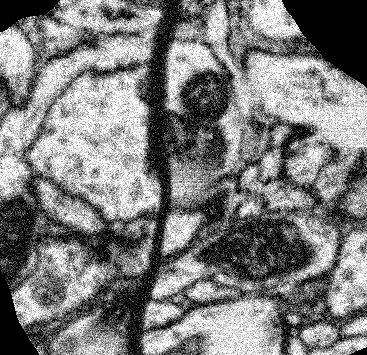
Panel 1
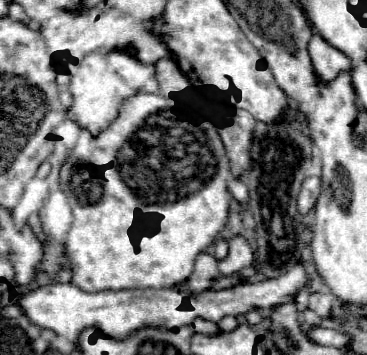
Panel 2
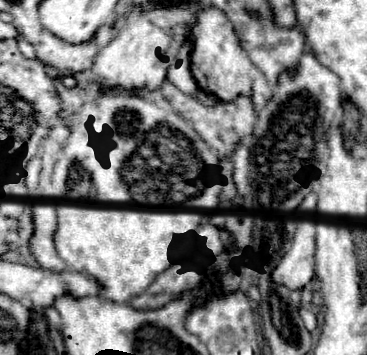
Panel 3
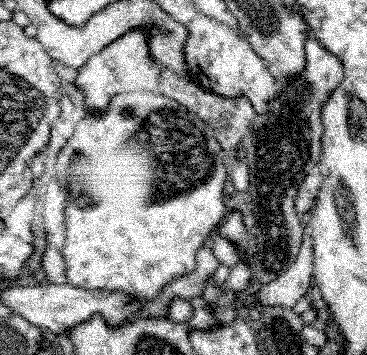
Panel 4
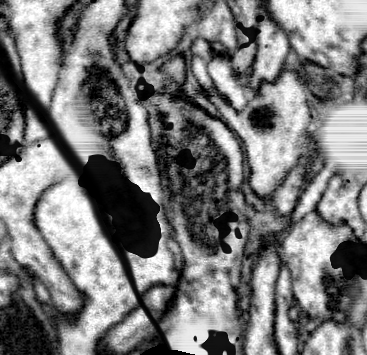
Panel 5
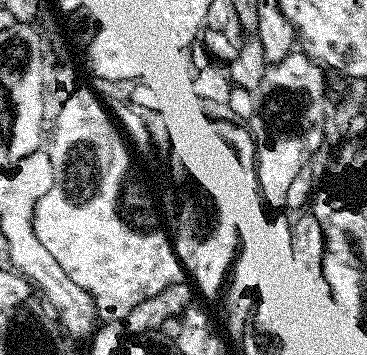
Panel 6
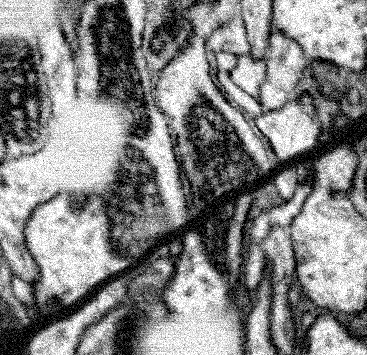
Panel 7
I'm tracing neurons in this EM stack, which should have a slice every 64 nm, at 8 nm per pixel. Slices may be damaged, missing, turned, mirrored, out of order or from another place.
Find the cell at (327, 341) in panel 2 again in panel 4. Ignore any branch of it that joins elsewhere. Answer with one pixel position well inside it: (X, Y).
(315, 337)

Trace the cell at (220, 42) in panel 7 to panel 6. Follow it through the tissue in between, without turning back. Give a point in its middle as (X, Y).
(221, 16)

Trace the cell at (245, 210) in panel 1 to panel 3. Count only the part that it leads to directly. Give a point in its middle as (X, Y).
(240, 158)

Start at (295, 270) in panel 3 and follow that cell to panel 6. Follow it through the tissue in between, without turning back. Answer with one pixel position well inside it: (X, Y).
(307, 241)

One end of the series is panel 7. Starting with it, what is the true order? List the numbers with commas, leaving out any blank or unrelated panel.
7, 5, 6, 1, 3, 4, 2

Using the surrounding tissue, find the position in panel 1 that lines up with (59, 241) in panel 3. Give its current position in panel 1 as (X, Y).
(71, 97)

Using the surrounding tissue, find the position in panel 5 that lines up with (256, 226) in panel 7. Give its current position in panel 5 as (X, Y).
(252, 246)

